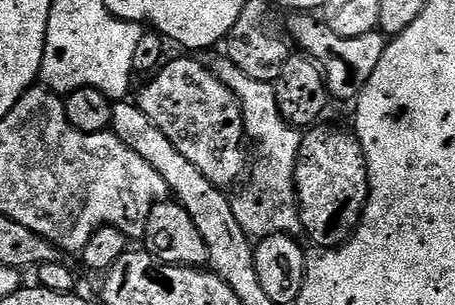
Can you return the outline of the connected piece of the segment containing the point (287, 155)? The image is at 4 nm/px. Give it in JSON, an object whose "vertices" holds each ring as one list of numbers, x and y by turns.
{"vertices":[[219,51,206,54,205,64,209,71,225,83,239,100,243,129,247,133,248,142,253,143,253,149,259,152,259,158,254,158,253,168,246,182,247,193,234,194,231,206,233,215,237,215,237,223,252,239,289,233,299,235,303,233,303,224,299,214,299,192,295,190,295,168,299,158,299,148,303,142,303,133,281,115,277,107,277,95,272,83,261,83,261,79,249,79,241,67,237,67,231,60]]}

